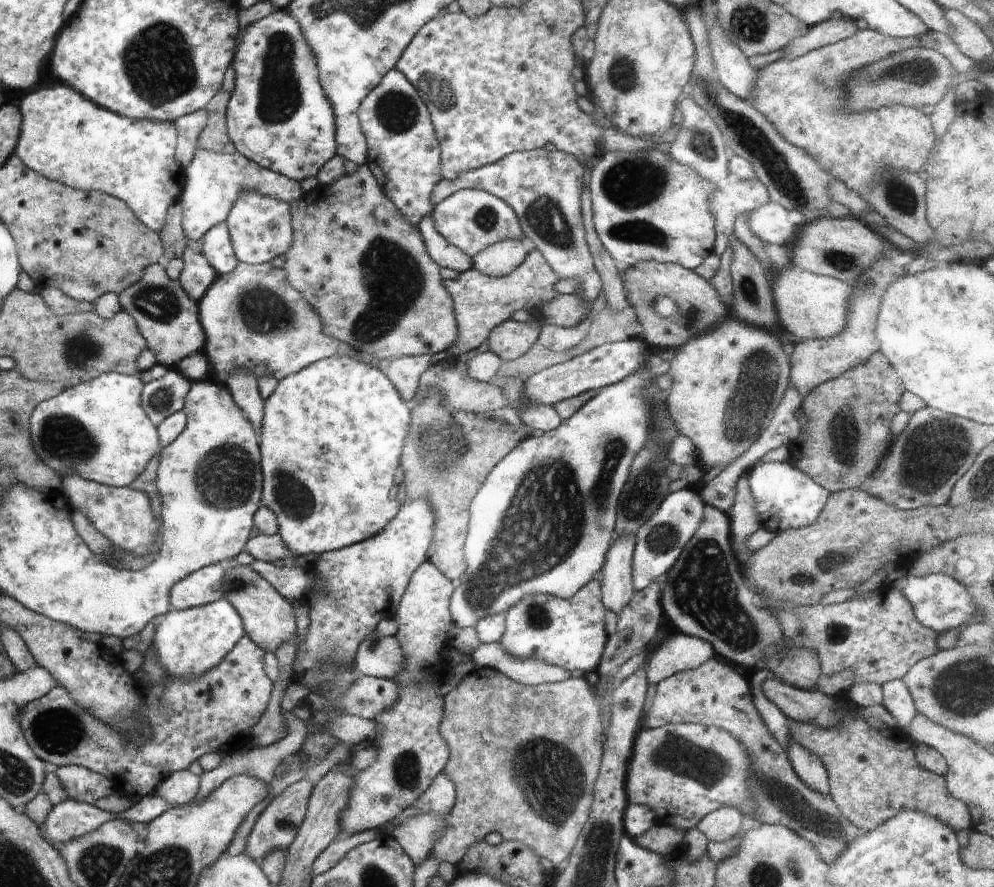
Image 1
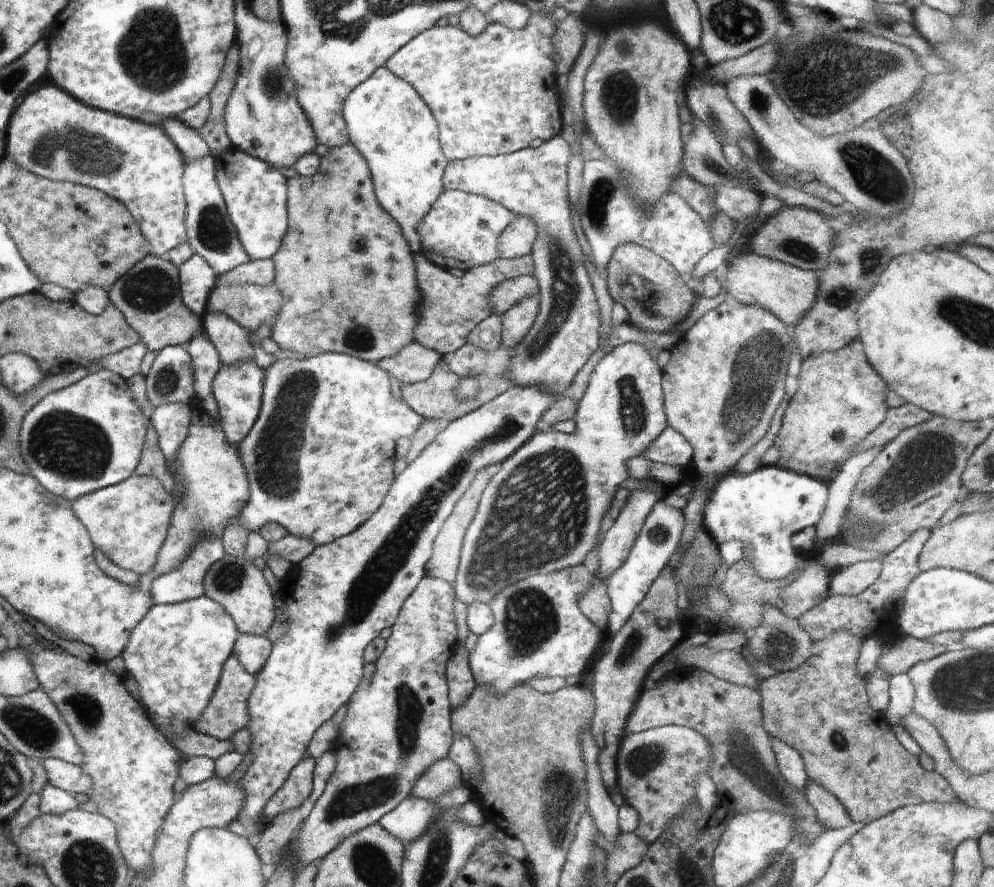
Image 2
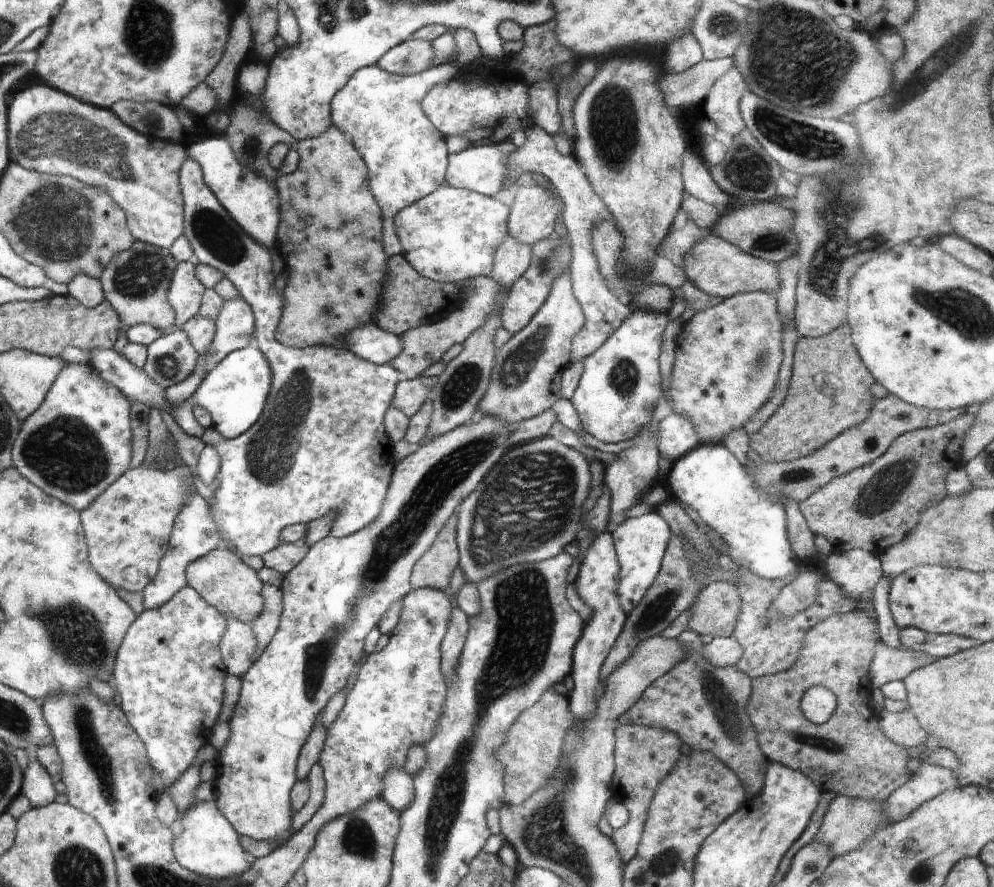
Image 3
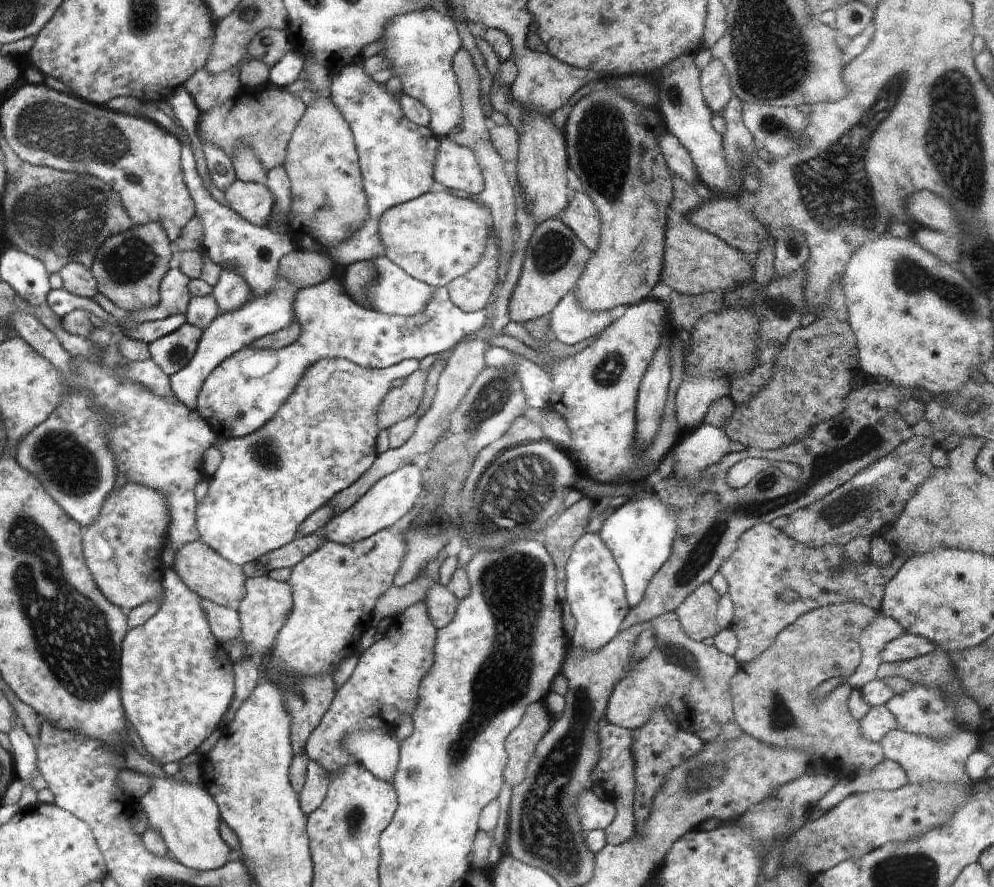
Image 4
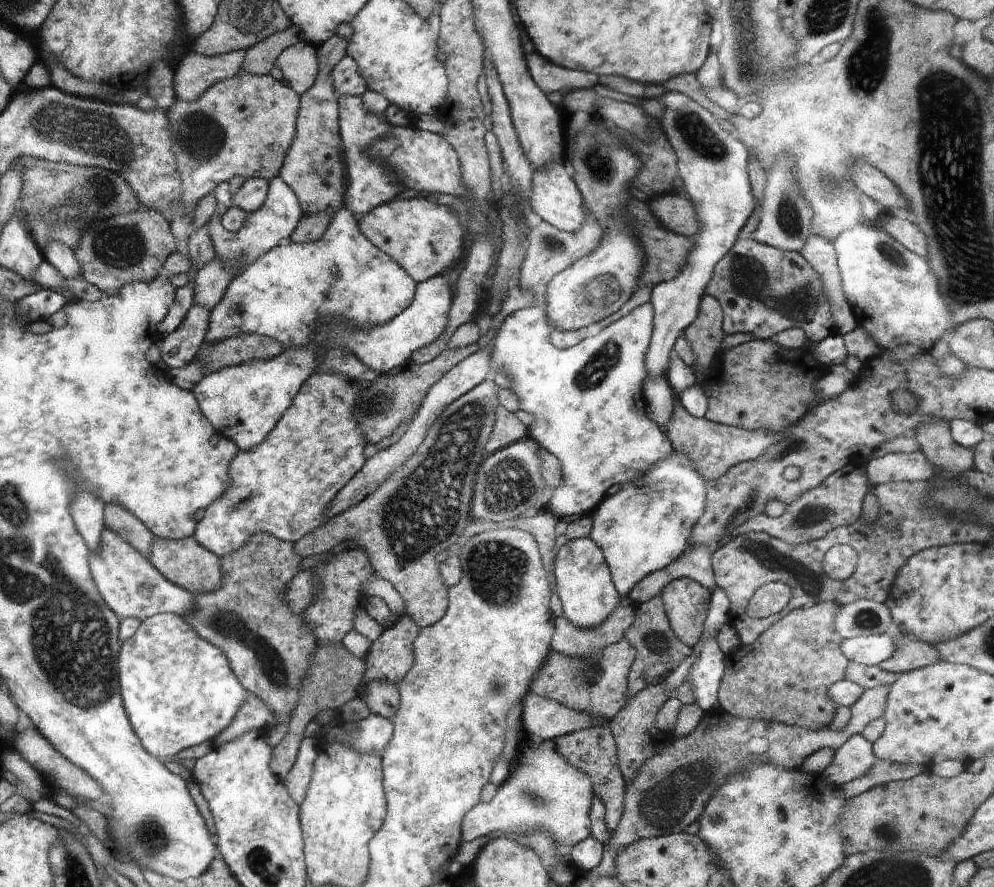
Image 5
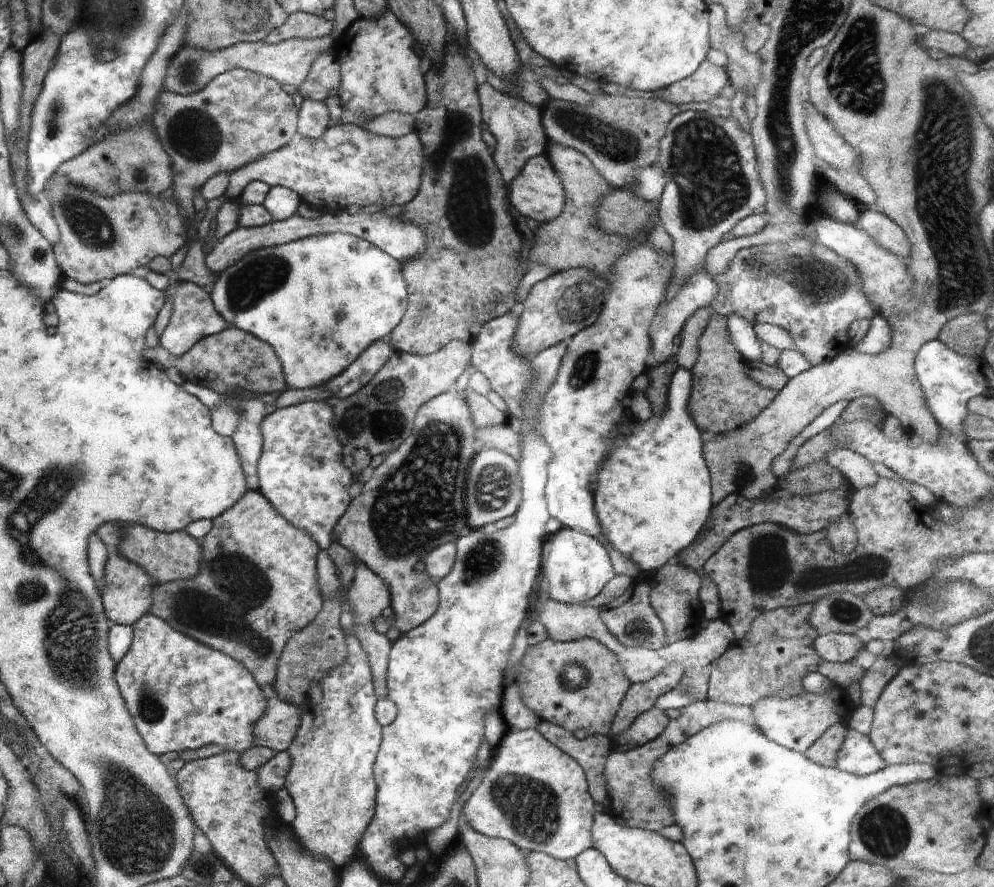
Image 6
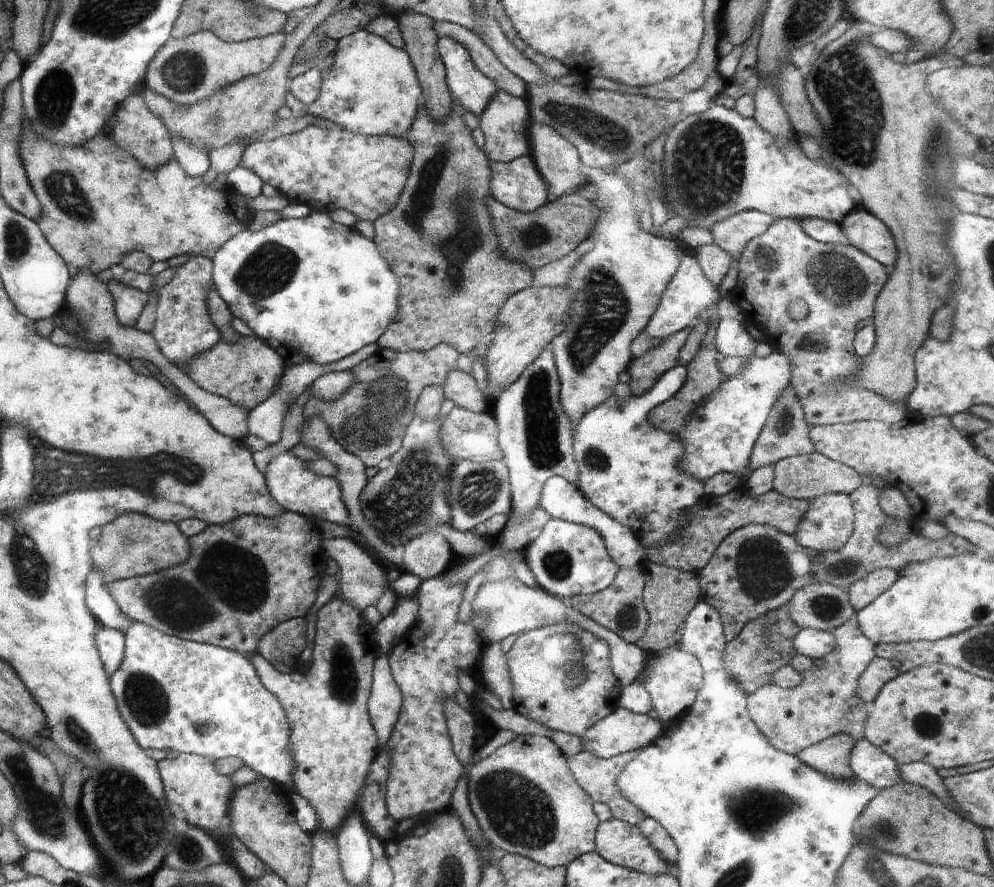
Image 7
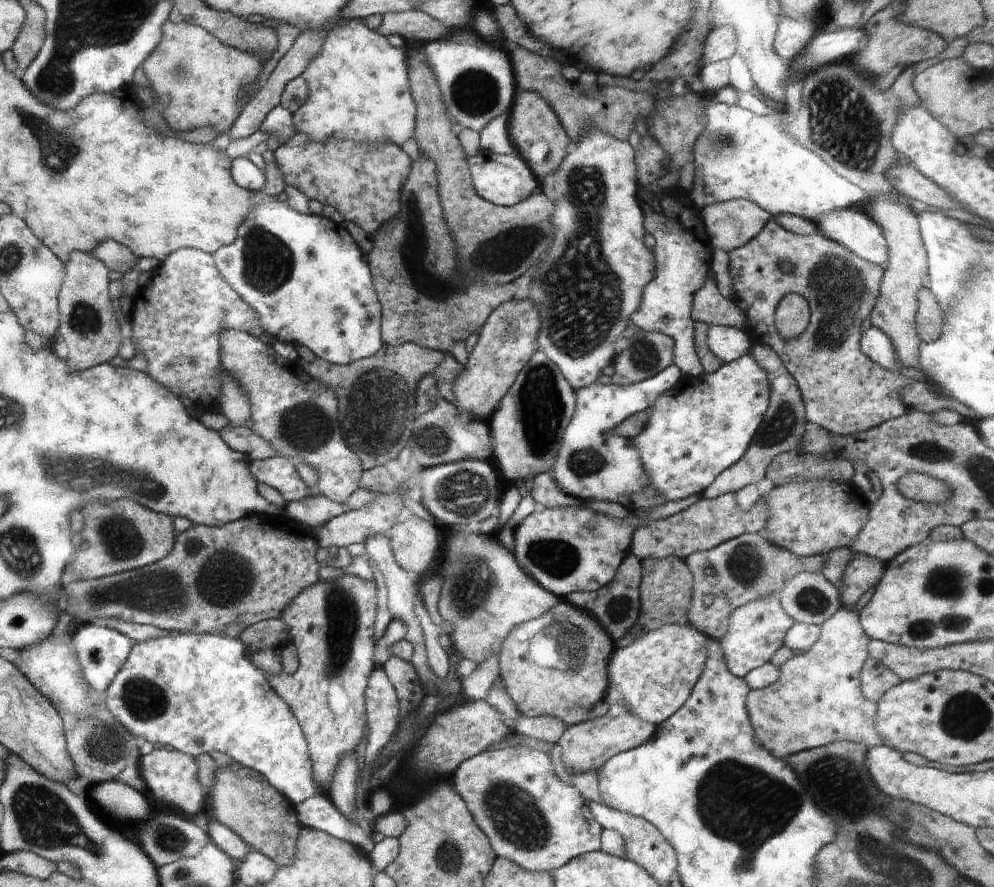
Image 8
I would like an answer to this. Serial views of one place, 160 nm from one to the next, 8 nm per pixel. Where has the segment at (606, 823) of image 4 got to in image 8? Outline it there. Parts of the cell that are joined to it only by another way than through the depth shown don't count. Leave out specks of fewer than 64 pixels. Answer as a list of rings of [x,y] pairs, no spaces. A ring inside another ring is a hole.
[[[530,746],[486,750],[457,766],[452,782],[466,803],[474,822],[489,838],[497,857],[504,857],[531,871],[555,871],[569,860],[601,850],[602,828],[592,816],[589,805],[574,785],[562,782],[555,774],[551,757]]]

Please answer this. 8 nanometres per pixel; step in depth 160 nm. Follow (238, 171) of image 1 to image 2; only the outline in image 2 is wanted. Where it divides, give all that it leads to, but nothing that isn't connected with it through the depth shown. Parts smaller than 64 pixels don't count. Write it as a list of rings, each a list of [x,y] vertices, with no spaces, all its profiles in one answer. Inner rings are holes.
[[[144,114],[142,120],[152,122],[152,124],[162,124],[161,127],[168,132],[168,136],[182,149],[185,164],[193,163],[212,155],[207,141],[196,130],[185,125],[180,119],[158,118],[154,114]]]

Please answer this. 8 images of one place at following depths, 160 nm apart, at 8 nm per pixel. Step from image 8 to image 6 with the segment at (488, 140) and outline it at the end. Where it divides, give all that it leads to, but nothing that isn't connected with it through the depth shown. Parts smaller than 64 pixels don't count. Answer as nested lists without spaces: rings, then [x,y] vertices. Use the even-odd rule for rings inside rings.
[[[488,81],[477,86],[477,93],[481,117],[496,140],[496,145],[491,149],[492,156],[508,188],[513,178],[521,173],[527,160],[546,154],[549,139],[541,123],[541,109],[527,105],[524,100],[518,103],[514,97],[496,90]]]

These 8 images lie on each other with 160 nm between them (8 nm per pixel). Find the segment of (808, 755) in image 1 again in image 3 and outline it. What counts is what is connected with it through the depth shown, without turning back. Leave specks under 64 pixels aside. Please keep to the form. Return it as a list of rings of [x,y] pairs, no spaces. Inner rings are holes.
[[[834,795],[825,808],[823,819],[814,839],[831,848],[833,858],[846,854],[862,843],[880,827],[887,825],[881,816],[883,815],[883,802],[872,803],[862,799],[853,799],[844,795]]]

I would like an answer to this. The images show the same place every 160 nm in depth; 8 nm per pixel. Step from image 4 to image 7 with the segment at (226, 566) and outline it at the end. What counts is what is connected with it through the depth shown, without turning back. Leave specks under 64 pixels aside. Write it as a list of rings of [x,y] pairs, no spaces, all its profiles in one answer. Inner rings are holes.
[[[126,513],[104,525],[100,538],[91,545],[93,564],[108,583],[151,575],[181,565],[190,556],[190,540],[176,523],[164,523],[140,513]]]

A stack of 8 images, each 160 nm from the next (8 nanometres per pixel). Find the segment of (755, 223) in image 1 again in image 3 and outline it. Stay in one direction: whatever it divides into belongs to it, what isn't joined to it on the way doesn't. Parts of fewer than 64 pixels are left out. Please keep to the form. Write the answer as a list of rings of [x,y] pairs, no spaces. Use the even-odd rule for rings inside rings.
[[[686,150],[683,154],[681,173],[683,174],[684,194],[714,206],[731,208],[736,204],[734,198],[712,180],[708,170],[696,156],[696,152]]]

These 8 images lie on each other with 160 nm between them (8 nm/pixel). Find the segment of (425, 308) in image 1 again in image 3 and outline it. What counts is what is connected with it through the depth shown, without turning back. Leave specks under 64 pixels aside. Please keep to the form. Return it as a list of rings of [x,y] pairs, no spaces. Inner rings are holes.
[[[332,124],[323,133],[317,137],[305,138],[299,140],[298,146],[294,148],[299,154],[299,165],[294,172],[289,175],[276,176],[275,186],[280,199],[280,224],[278,227],[276,248],[281,252],[285,262],[287,279],[283,291],[283,309],[282,314],[275,330],[276,340],[287,347],[305,349],[314,345],[324,345],[329,347],[349,348],[349,333],[360,329],[365,325],[375,324],[373,322],[373,313],[381,304],[381,293],[383,292],[383,283],[388,271],[388,255],[384,252],[382,244],[383,218],[374,195],[372,194],[370,183],[368,182],[367,166],[360,153],[354,148],[354,145],[344,136],[344,133]]]

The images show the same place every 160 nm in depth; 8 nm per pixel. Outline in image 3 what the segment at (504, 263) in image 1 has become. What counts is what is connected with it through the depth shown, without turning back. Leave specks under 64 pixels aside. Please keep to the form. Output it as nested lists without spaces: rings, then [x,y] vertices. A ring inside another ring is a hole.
[[[537,184],[517,186],[513,206],[507,218],[507,234],[519,243],[534,246],[554,236],[554,222],[561,212],[562,204]]]

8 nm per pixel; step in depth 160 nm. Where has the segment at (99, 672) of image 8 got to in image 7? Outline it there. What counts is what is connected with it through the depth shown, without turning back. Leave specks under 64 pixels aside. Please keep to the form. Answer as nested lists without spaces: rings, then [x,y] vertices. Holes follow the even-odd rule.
[[[99,626],[95,634],[95,641],[100,648],[100,656],[104,656],[104,668],[108,668],[108,674],[116,672],[124,660],[125,632]]]

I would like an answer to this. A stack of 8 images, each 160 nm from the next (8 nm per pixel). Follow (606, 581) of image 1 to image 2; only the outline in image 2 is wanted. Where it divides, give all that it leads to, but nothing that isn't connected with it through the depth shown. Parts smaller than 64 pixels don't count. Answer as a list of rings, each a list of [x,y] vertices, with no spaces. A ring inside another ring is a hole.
[[[634,492],[621,510],[614,525],[604,534],[597,546],[597,576],[604,582],[624,564],[634,541],[653,506],[661,500],[652,492]]]

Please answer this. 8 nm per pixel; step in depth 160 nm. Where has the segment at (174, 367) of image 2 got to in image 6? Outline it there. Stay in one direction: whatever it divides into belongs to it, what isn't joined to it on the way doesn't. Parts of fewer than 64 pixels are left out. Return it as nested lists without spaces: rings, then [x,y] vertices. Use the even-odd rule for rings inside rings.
[[[185,282],[178,285],[173,302],[172,316],[162,336],[160,336],[160,344],[174,358],[178,358],[178,356],[186,354],[199,340],[222,332],[229,325],[224,316],[223,318],[222,314],[220,316],[220,312],[211,299],[210,291],[204,290],[204,288],[200,288],[200,285],[192,284],[192,282]]]

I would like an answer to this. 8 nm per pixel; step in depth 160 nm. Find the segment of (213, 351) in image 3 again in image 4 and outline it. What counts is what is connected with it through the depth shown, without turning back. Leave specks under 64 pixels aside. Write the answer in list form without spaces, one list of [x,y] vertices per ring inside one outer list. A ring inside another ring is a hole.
[[[221,269],[218,282],[213,286],[212,296],[218,305],[220,315],[241,309],[251,292],[246,281],[231,269]]]

